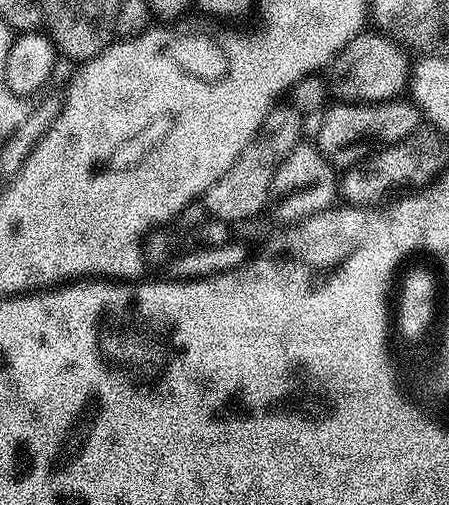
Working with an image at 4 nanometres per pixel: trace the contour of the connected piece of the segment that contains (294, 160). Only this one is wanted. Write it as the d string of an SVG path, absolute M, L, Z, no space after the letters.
M301 142L290 150L274 174L268 191L267 211L273 221L281 220L281 225L291 226L333 207L335 200L332 199L335 196L338 196L337 169L322 155L315 143Z

